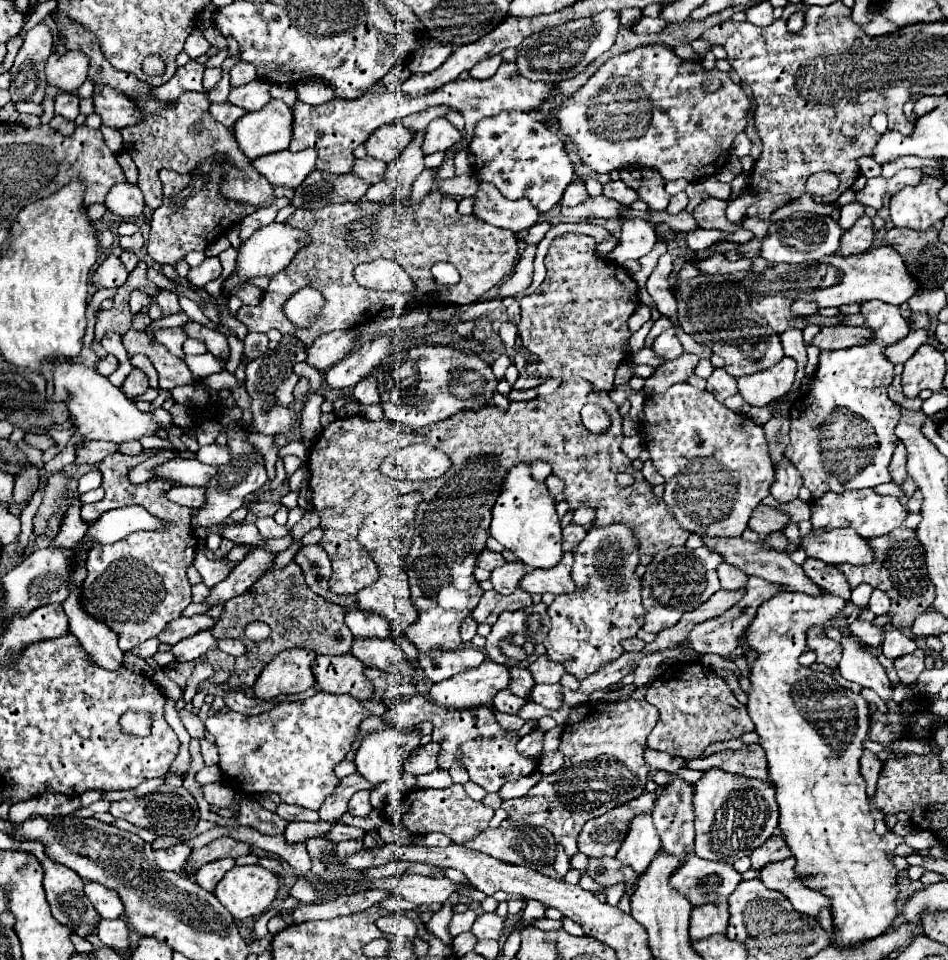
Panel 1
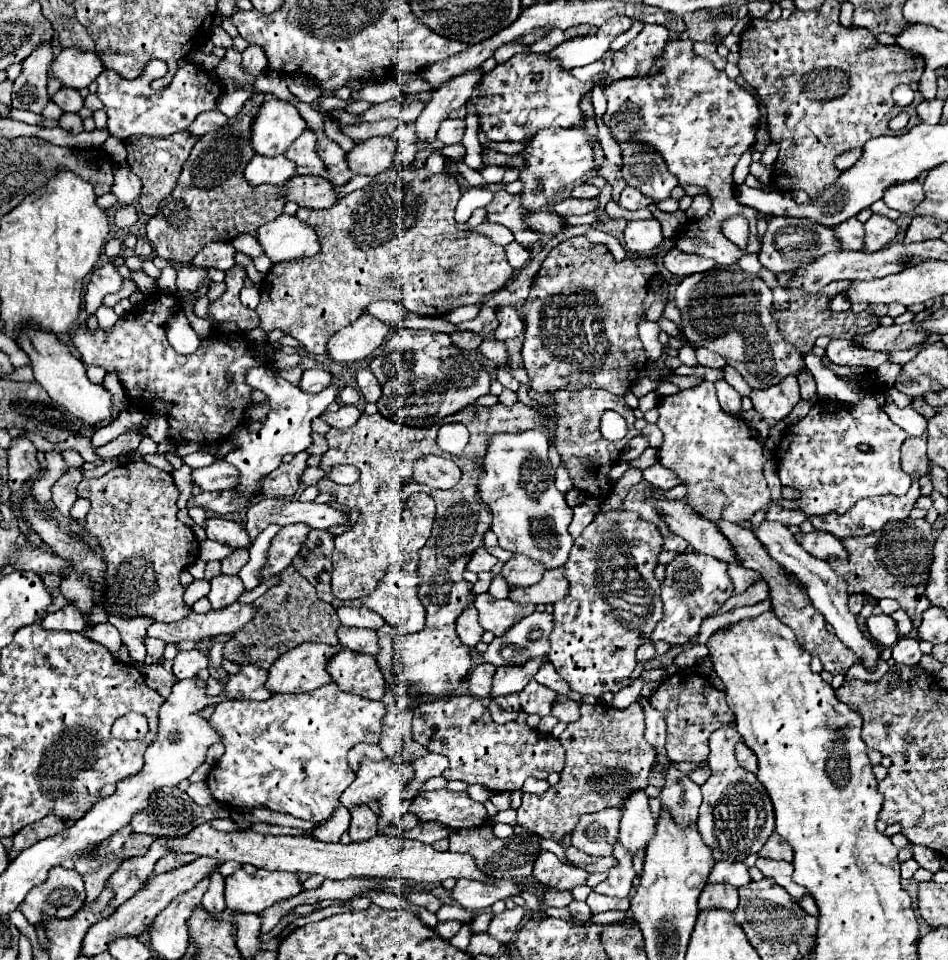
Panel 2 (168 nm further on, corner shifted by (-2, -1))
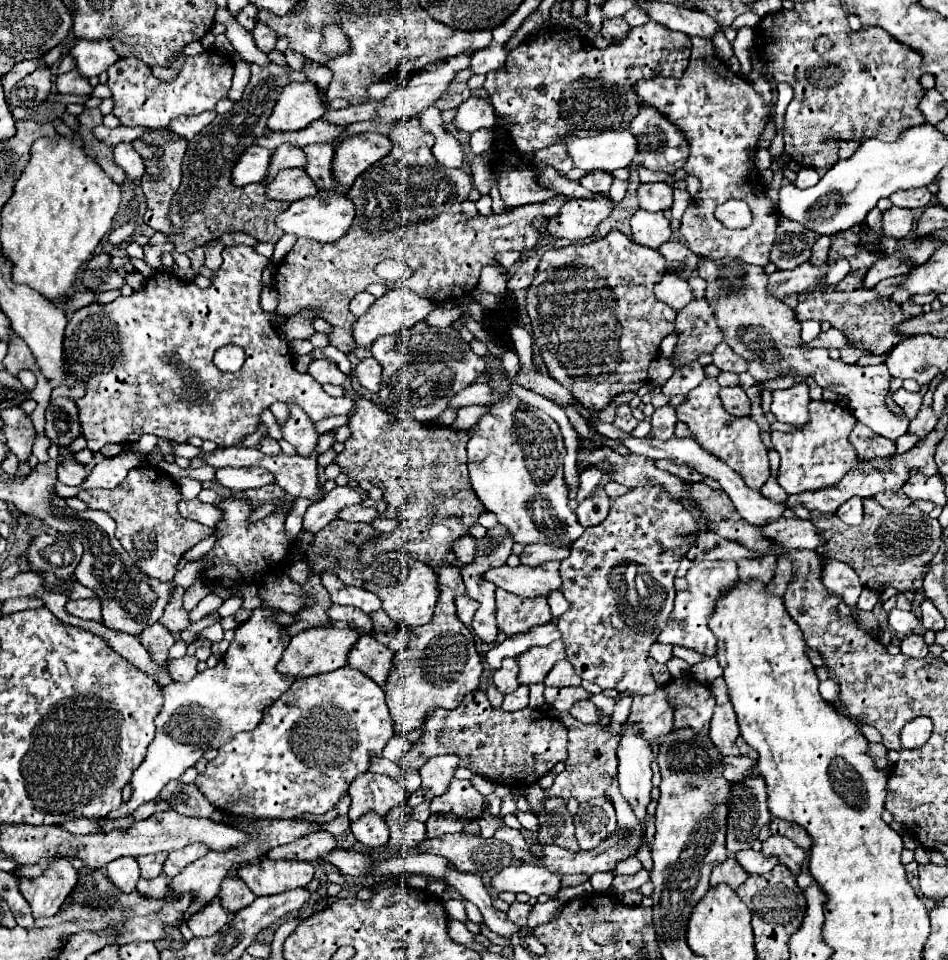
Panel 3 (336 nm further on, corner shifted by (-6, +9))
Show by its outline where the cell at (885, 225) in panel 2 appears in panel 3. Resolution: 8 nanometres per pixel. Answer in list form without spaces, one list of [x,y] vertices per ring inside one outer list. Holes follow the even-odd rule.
[[[892,206],[890,210],[884,212],[882,228],[884,228],[886,236],[894,236],[894,238],[902,240],[914,230],[914,212],[908,208]]]

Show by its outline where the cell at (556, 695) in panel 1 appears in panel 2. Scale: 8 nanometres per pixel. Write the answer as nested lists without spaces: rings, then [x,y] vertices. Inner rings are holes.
[[[560,694],[560,698],[552,704],[552,714],[560,720],[560,722],[574,722],[580,716],[580,704],[570,700],[568,696]]]

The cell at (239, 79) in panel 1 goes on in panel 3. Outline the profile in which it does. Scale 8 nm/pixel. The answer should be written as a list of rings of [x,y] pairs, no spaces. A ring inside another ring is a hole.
[[[258,22],[256,28],[254,28],[254,32],[252,32],[252,36],[254,36],[258,48],[262,48],[264,52],[272,52],[272,50],[274,50],[278,36],[276,36],[276,32],[274,32],[270,26]]]

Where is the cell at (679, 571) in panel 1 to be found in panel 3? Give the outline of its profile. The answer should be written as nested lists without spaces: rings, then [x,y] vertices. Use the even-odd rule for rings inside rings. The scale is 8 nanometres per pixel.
[[[720,560],[718,562],[692,562],[692,568],[688,570],[686,580],[688,580],[688,590],[676,594],[674,612],[672,616],[668,616],[668,624],[664,632],[658,636],[658,642],[684,646],[706,656],[716,656],[716,636],[708,628],[708,616],[712,614],[716,600],[738,580],[738,568],[736,564],[728,564]]]

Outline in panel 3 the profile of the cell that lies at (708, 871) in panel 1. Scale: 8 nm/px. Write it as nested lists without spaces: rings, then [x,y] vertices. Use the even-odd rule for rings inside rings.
[[[750,848],[748,852],[738,852],[736,858],[738,858],[738,862],[744,866],[744,870],[750,872],[750,874],[770,872],[770,870],[778,864],[776,856],[764,856],[762,852],[756,852],[756,850],[752,850],[752,848]]]

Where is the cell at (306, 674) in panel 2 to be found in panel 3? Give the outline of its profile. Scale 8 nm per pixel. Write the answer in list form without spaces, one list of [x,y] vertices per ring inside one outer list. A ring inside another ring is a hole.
[[[316,626],[308,628],[296,636],[292,636],[288,648],[284,650],[284,656],[278,664],[278,672],[282,674],[292,674],[294,678],[306,678],[306,676],[316,676],[316,674],[326,674],[332,670],[338,670],[348,664],[348,652],[360,638],[358,632],[354,630],[342,630],[342,628],[332,628],[332,626]]]

